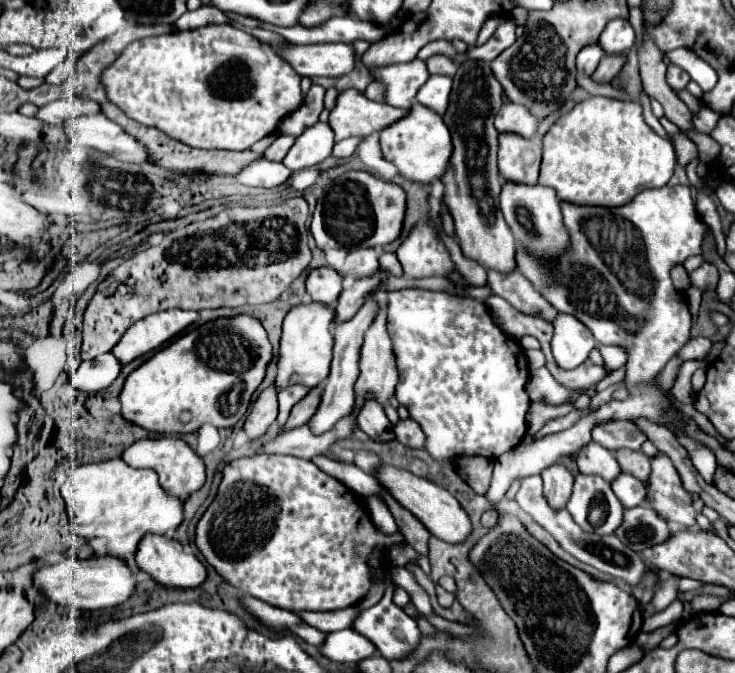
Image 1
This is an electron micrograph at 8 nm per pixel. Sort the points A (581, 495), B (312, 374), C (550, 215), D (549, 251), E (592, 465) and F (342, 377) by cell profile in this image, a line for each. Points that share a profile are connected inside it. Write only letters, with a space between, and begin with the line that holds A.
A
B
C D
E
F

